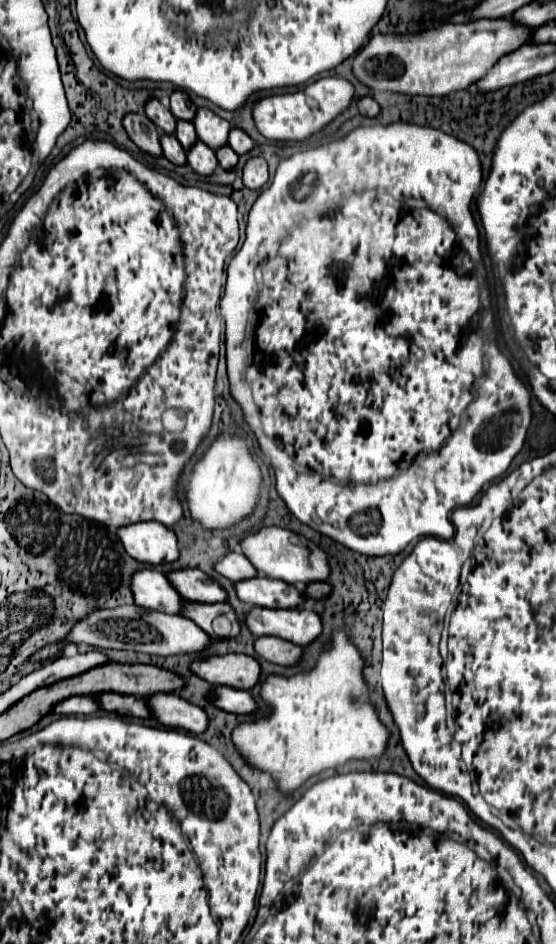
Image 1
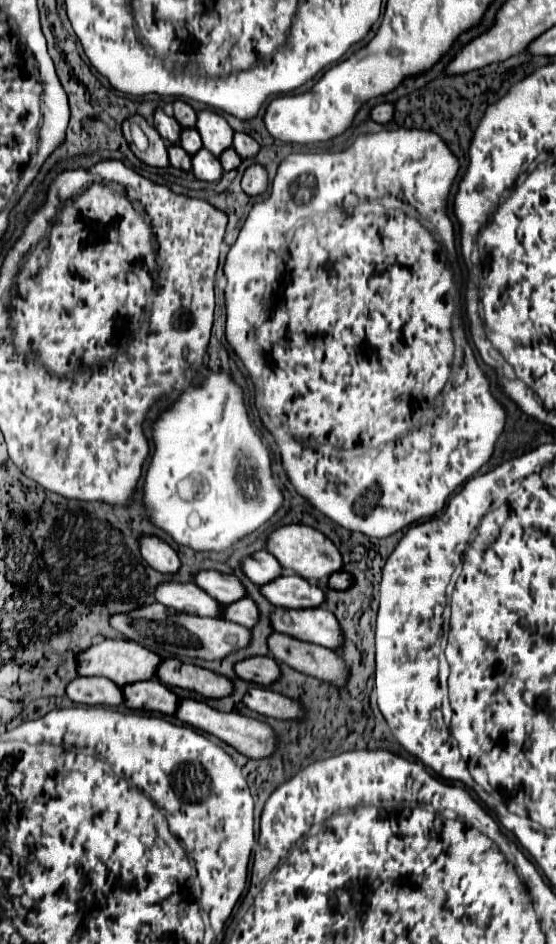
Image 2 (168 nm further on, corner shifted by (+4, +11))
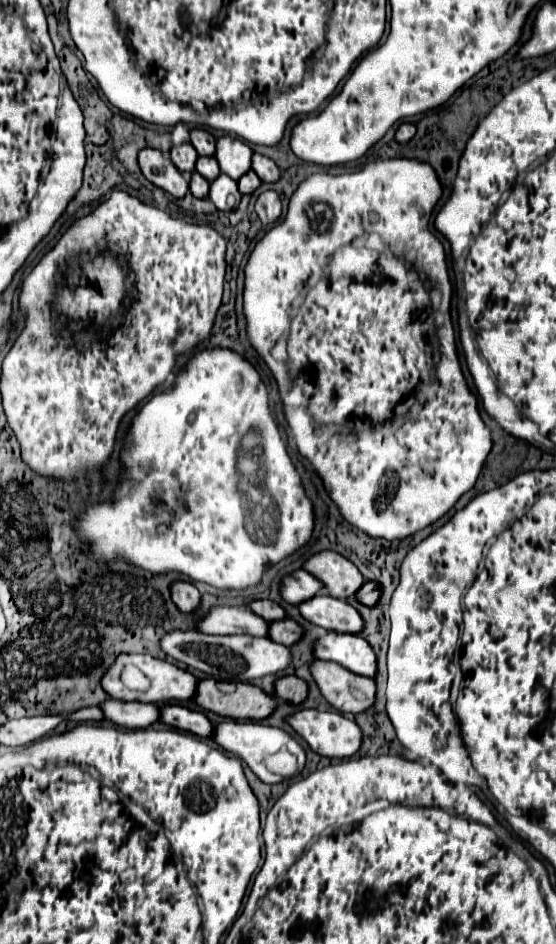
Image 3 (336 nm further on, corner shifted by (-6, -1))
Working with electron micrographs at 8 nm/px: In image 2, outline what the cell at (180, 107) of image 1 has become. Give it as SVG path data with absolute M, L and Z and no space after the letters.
M176 100L172 106L174 106L174 118L180 122L180 126L182 128L194 128L194 124L196 124L196 110L190 104L182 102L182 100Z

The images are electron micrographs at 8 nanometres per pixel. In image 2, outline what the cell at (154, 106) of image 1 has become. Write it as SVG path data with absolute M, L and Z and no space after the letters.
M156 108L156 112L154 112L154 126L160 132L160 136L164 140L168 140L170 144L176 144L178 142L182 126L172 116L168 116L162 108Z

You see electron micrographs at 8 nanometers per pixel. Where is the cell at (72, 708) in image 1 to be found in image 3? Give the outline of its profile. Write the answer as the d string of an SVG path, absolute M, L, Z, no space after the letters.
M106 700L102 706L104 716L122 728L148 728L160 718L158 704L142 704L142 702L120 702Z

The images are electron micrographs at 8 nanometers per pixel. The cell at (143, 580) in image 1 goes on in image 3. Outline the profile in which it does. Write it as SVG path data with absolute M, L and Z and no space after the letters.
M216 606L208 612L206 618L198 622L200 632L204 634L248 634L248 636L268 636L268 622L254 614L248 608L230 608Z

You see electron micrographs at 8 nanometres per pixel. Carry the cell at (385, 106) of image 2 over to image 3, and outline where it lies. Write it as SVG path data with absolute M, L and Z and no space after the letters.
M404 122L404 124L400 124L400 128L396 130L396 140L398 140L398 142L408 142L414 134L416 134L416 126Z

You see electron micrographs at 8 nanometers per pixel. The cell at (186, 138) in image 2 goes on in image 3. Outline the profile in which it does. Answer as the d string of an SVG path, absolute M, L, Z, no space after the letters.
M200 156L198 162L196 162L196 170L198 170L204 178L208 178L210 182L216 180L218 174L220 174L220 168L218 168L218 162L216 162L214 156L212 156L212 158L204 158L204 156Z

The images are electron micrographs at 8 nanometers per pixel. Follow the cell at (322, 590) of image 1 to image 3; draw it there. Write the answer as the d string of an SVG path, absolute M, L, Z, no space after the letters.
M366 582L360 590L358 590L358 600L364 604L364 606L374 606L378 600L380 600L380 596L382 596L382 588L380 588L380 584L376 584L376 582Z

